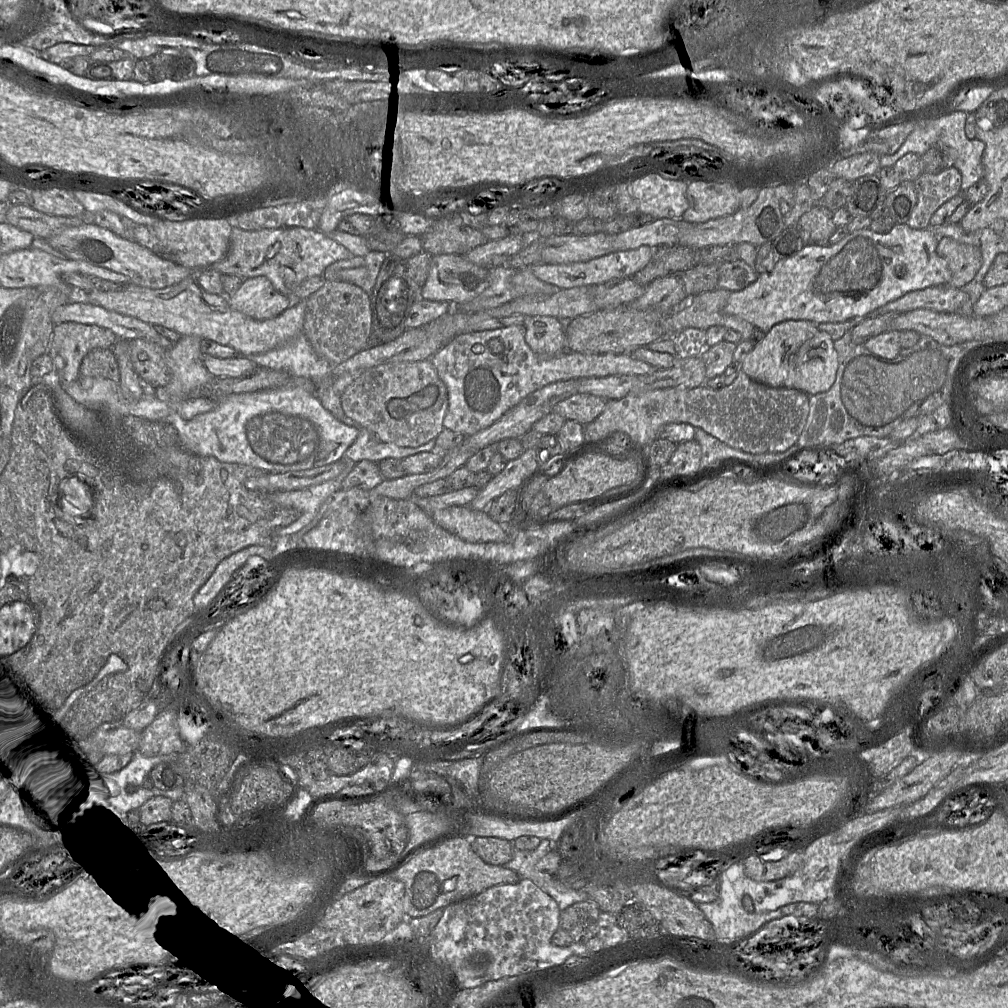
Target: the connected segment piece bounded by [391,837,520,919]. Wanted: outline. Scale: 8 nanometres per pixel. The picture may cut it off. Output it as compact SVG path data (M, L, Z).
M469 837L453 838L417 854L391 877L405 885L404 914L407 919L428 915L493 886L520 881L520 876L515 871L484 862L473 851Z

